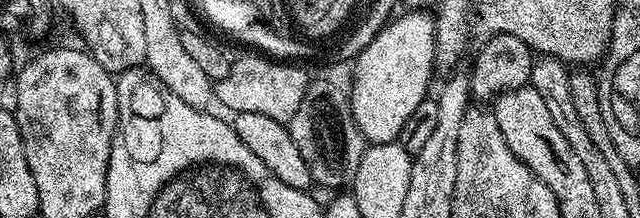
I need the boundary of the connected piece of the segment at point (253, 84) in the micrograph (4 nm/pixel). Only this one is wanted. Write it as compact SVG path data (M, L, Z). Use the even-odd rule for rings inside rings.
M270 56L235 57L229 67L229 75L225 79L214 82L213 97L232 114L245 111L257 111L257 115L266 115L269 119L289 123L293 115L297 115L297 107L301 107L301 99L305 99L305 91L309 84L309 76L303 69L295 65L282 65L279 61L270 61Z

